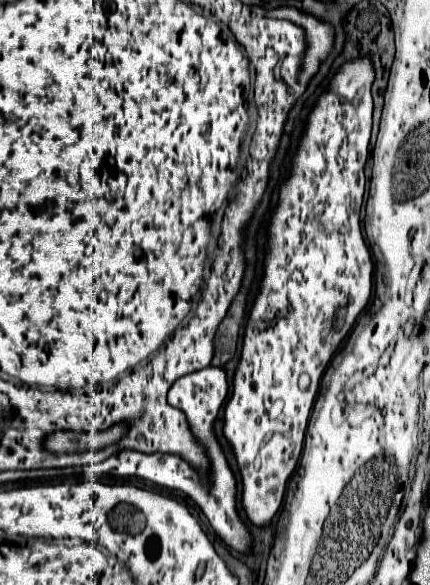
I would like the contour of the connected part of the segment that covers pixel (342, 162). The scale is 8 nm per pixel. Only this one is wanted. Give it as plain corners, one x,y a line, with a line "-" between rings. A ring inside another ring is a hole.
356,59
352,63
346,63
334,75
328,93
318,99
316,109
310,113
306,133
302,135
298,155
294,157
292,175
288,177
288,181
284,181
284,185
280,189
278,207
272,215
270,239
268,239
268,251
266,251
266,275
264,275
264,281
262,281
262,291
256,299
258,307
254,307
254,315
252,315
254,319
250,319
250,323
246,327
242,359
240,359
240,365
238,365
236,377
234,377
234,391
232,391
232,397
228,399
226,411
224,411
224,435
230,441
230,445
234,449
234,455
236,455
236,461
238,461
238,471
240,471
242,485
244,485
242,505
244,505
244,511
246,511
248,519
252,521
252,525
268,525
270,519
274,517
274,513
278,511
278,507
282,503
282,497
284,497
286,481
292,475
292,471
296,469
296,463
298,463
298,457
300,457
300,451
302,451
304,433
306,433
310,409
314,405
314,397
316,397
316,391
318,391
318,385
320,385
320,377
322,377
324,369
328,367
336,351
349,334
350,327
354,325
356,317
366,307
366,303
370,299
370,293
372,293
372,269
374,269
374,265
372,265
372,257
370,257
368,245
363,237
362,229
360,229
360,207
363,204
364,181
366,181
364,179
364,165
366,165
366,159
368,159
368,145
370,145
370,131
372,131
372,95
370,95
372,81
374,81
374,69
372,69
370,59
-
340,309
342,309
342,315
344,315
342,323
340,323
340,315
338,315
-
300,373
308,373
310,379
312,379
312,383
306,391
298,389
-
276,403
282,403
282,411
274,411

